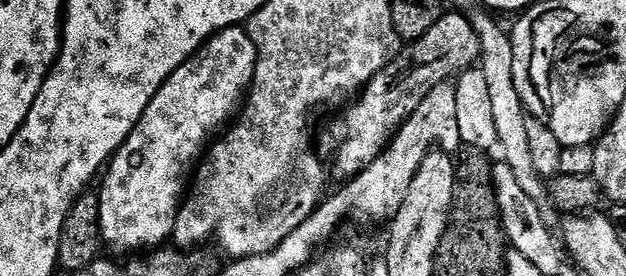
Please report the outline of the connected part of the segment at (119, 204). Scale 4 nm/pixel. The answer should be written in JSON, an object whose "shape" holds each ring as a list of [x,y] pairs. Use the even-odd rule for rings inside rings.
{"shape":[[[235,26],[211,36],[162,83],[152,102],[144,110],[140,122],[122,147],[114,153],[101,177],[102,192],[97,193],[97,198],[100,202],[102,243],[115,252],[115,257],[126,258],[131,254],[141,253],[138,252],[141,248],[157,249],[173,237],[178,209],[187,195],[196,165],[203,159],[208,141],[217,137],[243,107],[250,85],[254,83],[255,70],[256,46],[252,46],[252,38],[245,27]]]}

